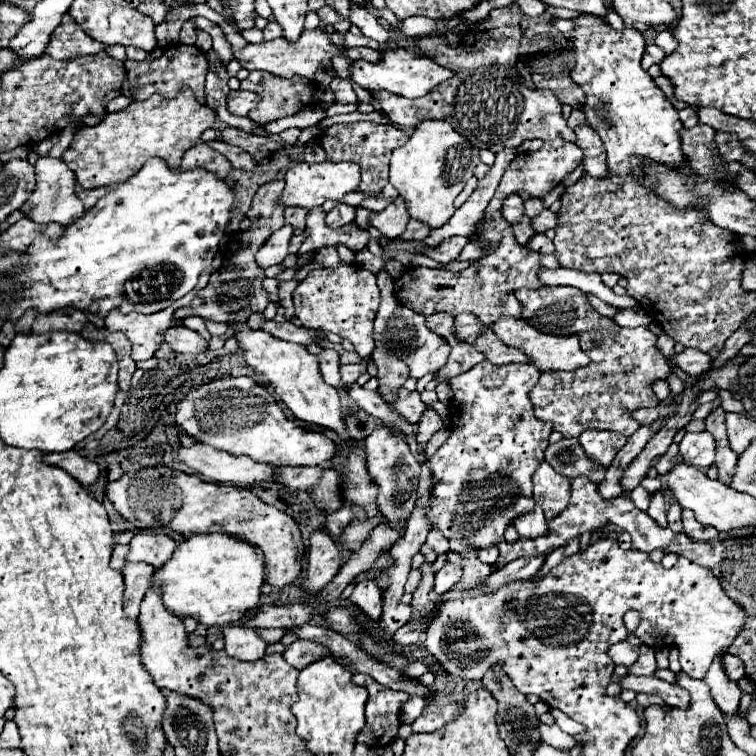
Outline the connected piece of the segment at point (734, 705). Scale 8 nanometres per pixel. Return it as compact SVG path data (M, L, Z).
M723 653L715 655L707 675L703 677L703 681L711 687L711 695L717 703L717 707L729 715L729 717L745 717L743 713L739 713L739 699L741 699L741 689L735 681L727 679L727 673L723 671Z

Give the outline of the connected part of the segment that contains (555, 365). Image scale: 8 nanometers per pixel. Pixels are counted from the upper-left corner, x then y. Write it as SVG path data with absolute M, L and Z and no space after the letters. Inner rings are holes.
M515 317L499 319L499 321L495 321L491 327L493 327L495 335L497 335L503 343L507 343L507 345L511 345L511 347L523 349L523 351L533 359L533 363L537 365L539 371L551 371L551 369L555 369L555 371L575 371L575 369L579 369L579 367L587 367L587 363L591 361L591 359L581 351L581 347L579 347L579 337L577 337L577 335L565 335L565 337L561 337L561 335L547 335L547 333L541 333L541 331L537 331L535 327L527 325L527 321L515 319Z

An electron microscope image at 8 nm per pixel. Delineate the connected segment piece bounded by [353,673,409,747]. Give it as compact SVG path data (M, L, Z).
M355 673L353 681L357 685L367 687L369 699L365 705L365 727L357 735L357 743L365 743L369 747L387 747L401 725L401 709L407 703L409 695L401 691L391 691L383 687L375 679L363 673Z

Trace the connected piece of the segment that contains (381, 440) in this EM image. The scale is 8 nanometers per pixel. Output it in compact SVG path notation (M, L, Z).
M381 425L365 439L365 453L367 453L367 471L379 491L377 507L381 515L391 523L397 523L399 519L407 519L417 501L415 487L419 483L419 471L421 471L421 465L411 455L407 441L395 439L395 435L391 435L391 431L387 431L387 427Z

